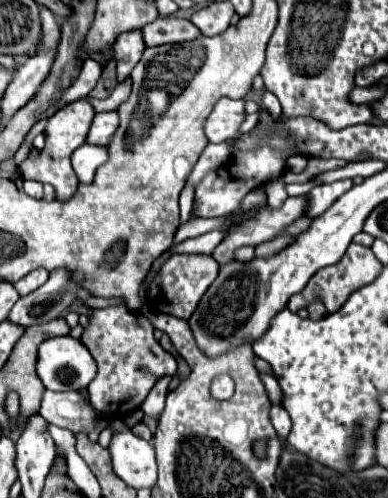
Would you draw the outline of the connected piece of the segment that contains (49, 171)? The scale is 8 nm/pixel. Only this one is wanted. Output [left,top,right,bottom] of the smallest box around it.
[19,99,95,201]

